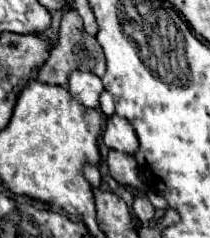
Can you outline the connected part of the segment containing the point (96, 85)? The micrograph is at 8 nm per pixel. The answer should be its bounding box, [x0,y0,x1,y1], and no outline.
[69,70,103,108]

